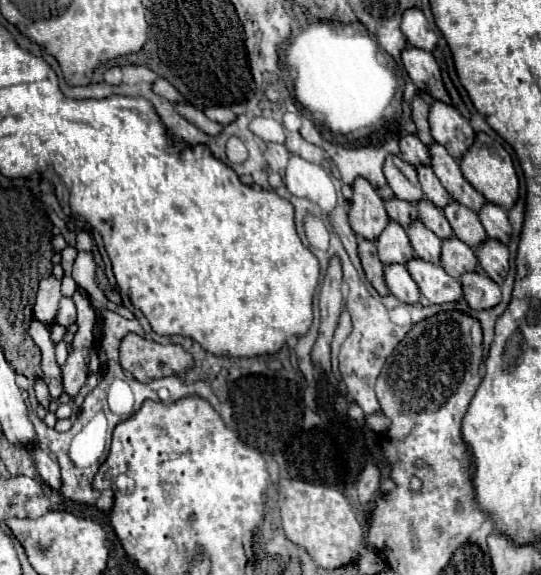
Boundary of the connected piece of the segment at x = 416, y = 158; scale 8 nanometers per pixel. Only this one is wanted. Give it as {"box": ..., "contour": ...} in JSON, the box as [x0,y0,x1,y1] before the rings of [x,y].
{"box":[401,134,431,168],"contour":[[[407,134],[405,138],[401,138],[401,158],[415,168],[431,166],[429,148],[413,134]]]}

